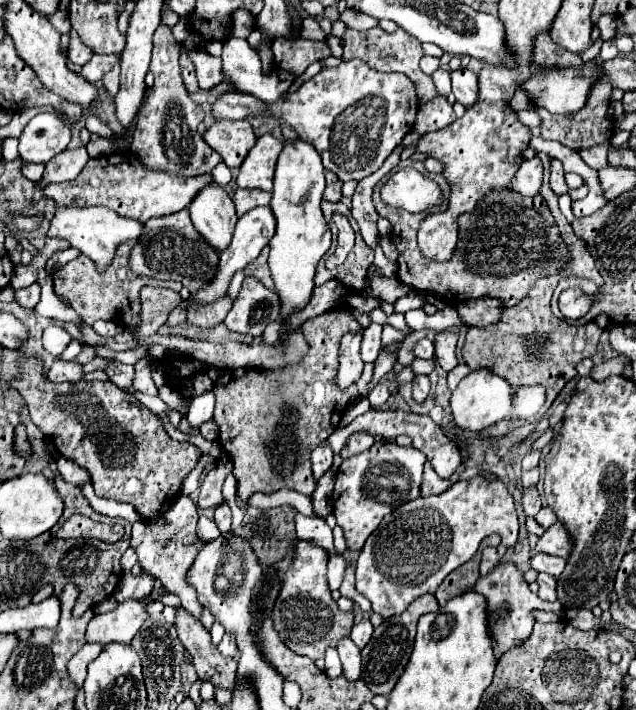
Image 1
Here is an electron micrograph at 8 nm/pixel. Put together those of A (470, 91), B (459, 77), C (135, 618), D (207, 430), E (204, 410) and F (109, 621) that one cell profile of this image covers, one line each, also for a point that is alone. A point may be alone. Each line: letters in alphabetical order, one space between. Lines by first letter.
A B
C F
D
E

